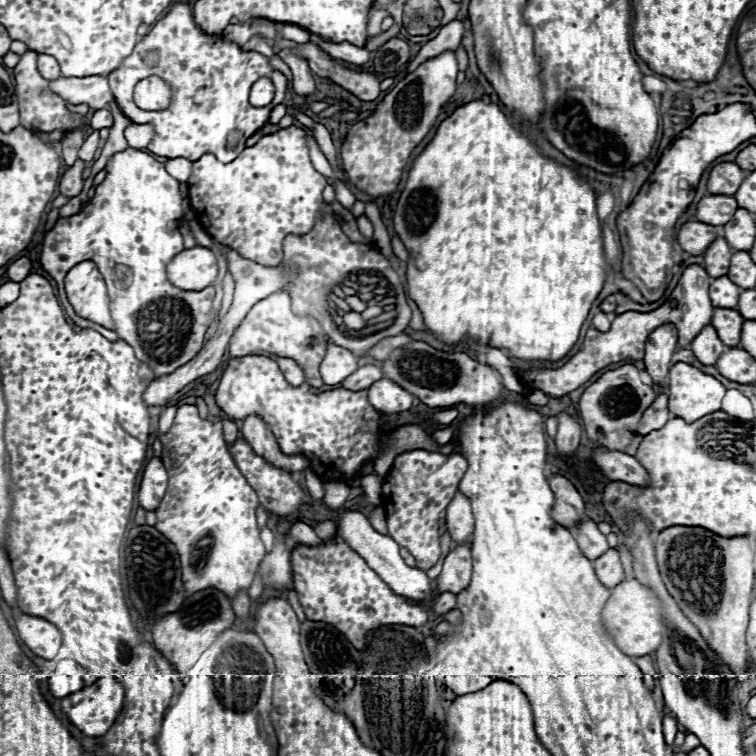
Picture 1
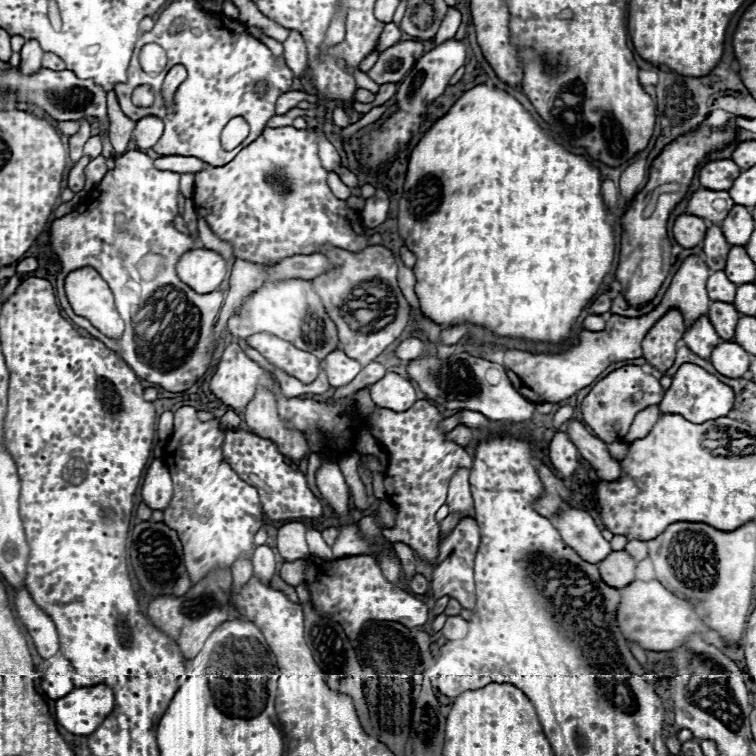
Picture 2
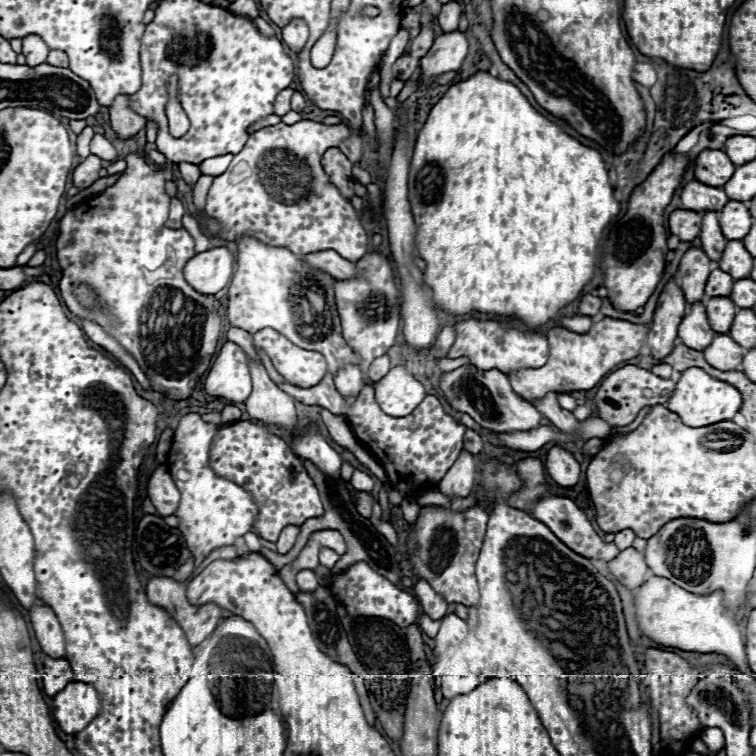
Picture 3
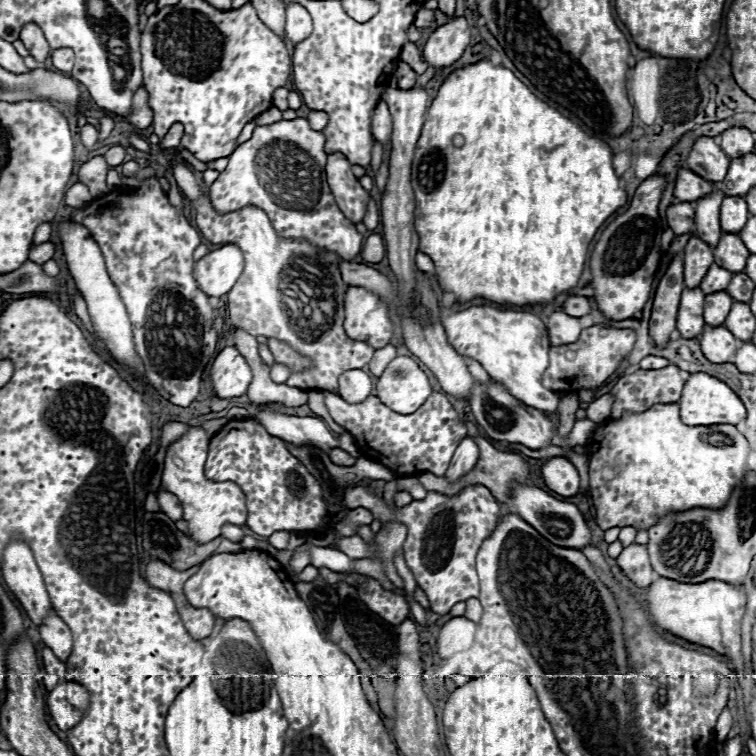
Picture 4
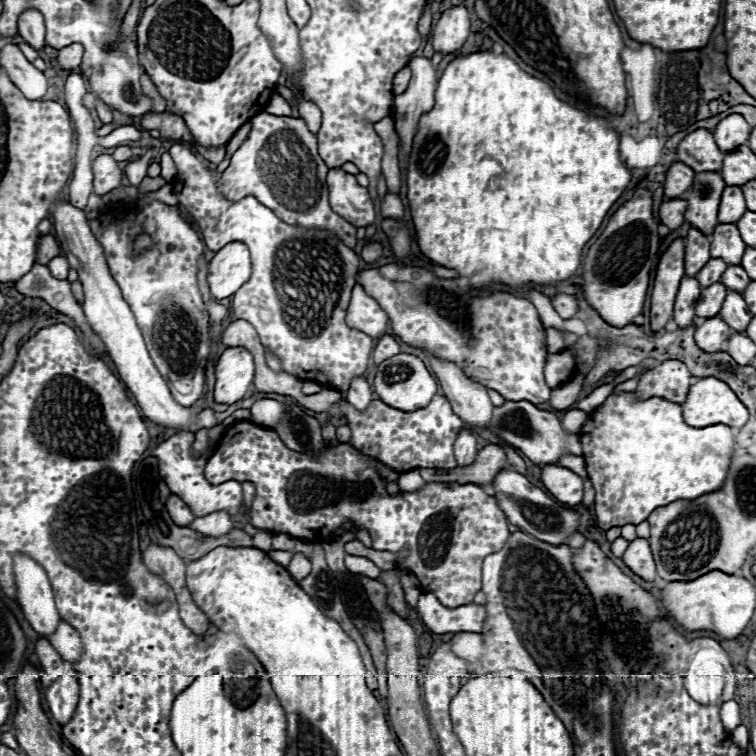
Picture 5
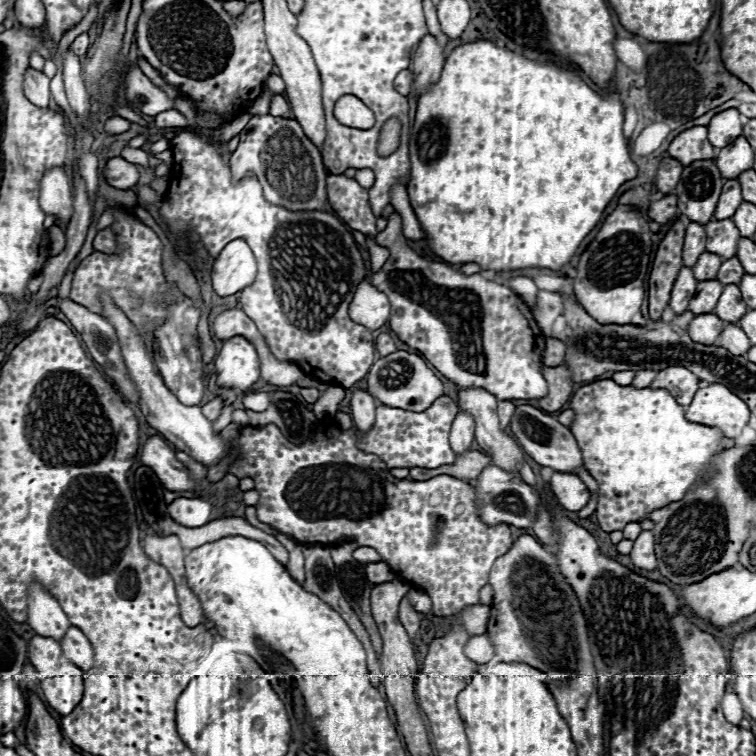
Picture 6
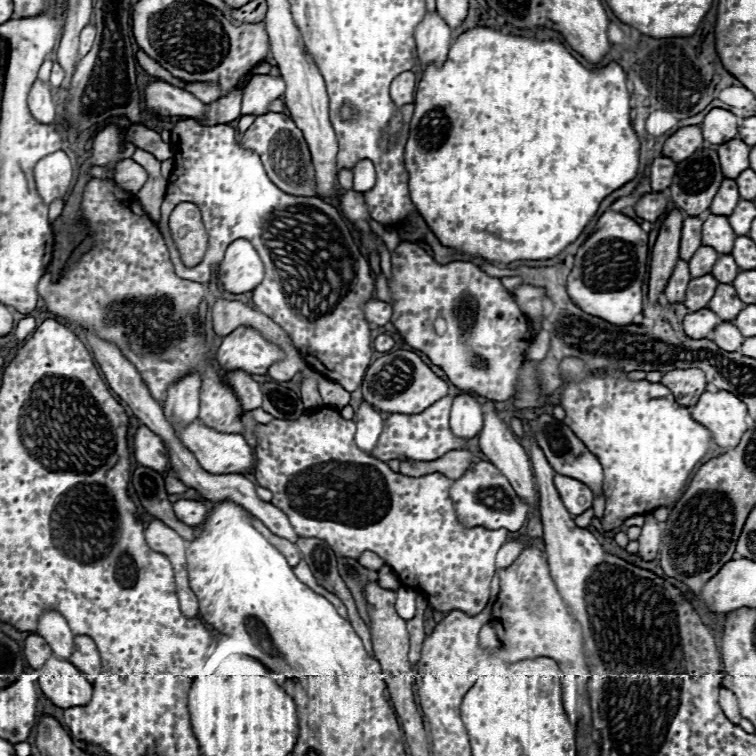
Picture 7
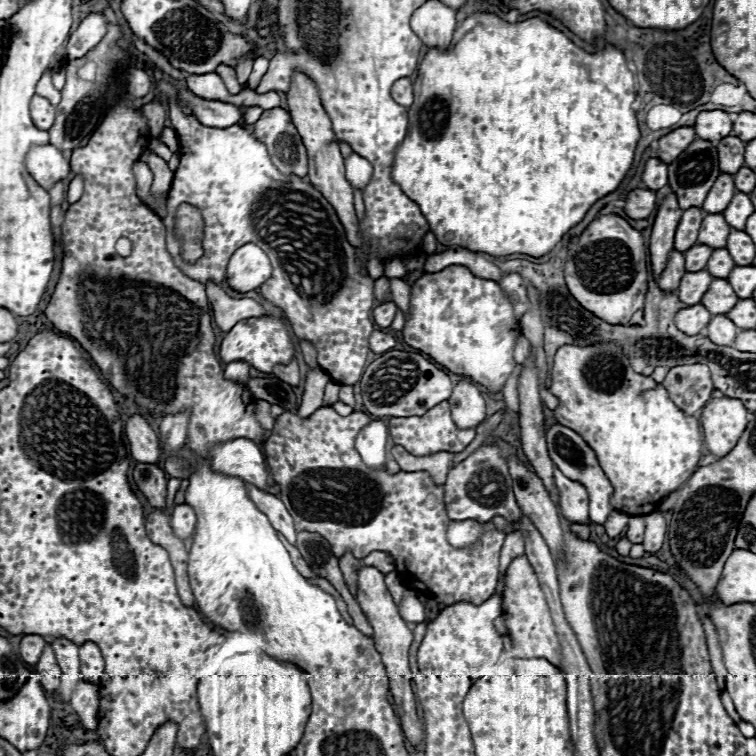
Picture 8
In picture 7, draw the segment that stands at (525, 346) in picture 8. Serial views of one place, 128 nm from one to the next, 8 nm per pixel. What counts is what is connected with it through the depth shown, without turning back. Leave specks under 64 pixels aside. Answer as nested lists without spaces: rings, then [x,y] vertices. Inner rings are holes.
[[[542,330],[542,332],[534,338],[534,342],[530,344],[528,352],[524,354],[526,362],[530,362],[530,360],[542,360],[542,358],[546,356],[546,352],[548,352],[548,344],[550,344],[550,334],[548,334],[546,330]]]

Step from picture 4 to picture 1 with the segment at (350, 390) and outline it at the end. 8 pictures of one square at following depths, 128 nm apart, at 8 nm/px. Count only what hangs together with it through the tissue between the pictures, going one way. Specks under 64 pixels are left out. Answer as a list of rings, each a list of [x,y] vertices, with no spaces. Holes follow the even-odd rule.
[[[328,344],[326,356],[320,364],[320,374],[326,384],[340,384],[344,378],[348,378],[358,368],[358,356],[354,356],[350,350]]]

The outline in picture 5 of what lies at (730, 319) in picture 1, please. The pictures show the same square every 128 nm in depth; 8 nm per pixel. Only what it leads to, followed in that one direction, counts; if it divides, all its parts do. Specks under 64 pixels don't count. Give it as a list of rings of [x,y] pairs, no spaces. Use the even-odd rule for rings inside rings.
[[[720,282],[720,284],[712,284],[708,288],[702,288],[702,294],[700,294],[700,300],[696,302],[696,316],[698,318],[714,318],[718,316],[720,308],[722,308],[722,302],[726,298],[726,286]]]

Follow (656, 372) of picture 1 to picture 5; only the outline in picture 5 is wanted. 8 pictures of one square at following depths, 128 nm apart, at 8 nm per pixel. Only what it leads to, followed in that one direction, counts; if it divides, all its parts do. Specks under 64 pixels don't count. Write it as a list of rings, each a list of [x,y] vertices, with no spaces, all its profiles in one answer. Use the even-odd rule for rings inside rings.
[[[676,238],[660,256],[652,286],[652,330],[660,332],[674,312],[674,298],[684,276],[684,240]]]

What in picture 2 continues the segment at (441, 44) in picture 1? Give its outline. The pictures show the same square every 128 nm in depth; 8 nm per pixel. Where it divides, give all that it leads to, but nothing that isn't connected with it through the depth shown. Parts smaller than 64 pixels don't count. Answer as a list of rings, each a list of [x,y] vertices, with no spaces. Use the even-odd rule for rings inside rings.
[[[450,6],[444,20],[442,20],[442,24],[440,24],[440,28],[438,28],[438,34],[434,36],[434,42],[442,44],[442,42],[454,38],[458,26],[460,26],[460,12],[454,6]]]

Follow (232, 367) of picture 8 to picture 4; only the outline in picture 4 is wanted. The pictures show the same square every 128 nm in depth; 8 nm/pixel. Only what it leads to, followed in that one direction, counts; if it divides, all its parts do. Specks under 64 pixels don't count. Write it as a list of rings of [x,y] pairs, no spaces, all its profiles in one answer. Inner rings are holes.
[[[264,406],[256,416],[260,424],[272,434],[282,438],[284,442],[302,446],[312,444],[328,452],[336,446],[336,436],[328,430],[328,426],[320,418],[310,416],[288,416],[280,410],[274,410],[272,406]]]

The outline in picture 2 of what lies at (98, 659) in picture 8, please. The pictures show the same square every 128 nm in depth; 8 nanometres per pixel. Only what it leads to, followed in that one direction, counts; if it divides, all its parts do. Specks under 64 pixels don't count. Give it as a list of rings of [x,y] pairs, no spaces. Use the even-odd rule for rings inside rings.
[[[24,588],[16,592],[16,610],[22,624],[30,632],[40,656],[52,658],[58,652],[58,632],[52,618],[34,604],[34,600]]]

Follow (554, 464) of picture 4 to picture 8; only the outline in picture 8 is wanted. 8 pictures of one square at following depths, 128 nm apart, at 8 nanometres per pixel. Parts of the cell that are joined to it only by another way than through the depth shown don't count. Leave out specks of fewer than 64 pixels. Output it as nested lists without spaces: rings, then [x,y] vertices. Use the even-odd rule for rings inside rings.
[[[558,468],[554,472],[554,484],[558,488],[558,504],[562,516],[570,524],[590,524],[588,520],[588,494],[586,488],[578,482],[568,480]]]

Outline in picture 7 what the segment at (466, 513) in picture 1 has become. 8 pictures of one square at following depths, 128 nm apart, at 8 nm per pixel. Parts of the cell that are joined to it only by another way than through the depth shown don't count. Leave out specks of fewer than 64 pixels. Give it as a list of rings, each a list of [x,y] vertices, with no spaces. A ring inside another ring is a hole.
[[[470,392],[458,394],[452,402],[450,430],[460,438],[472,438],[480,432],[482,424],[484,424],[482,404],[476,400],[476,396]]]

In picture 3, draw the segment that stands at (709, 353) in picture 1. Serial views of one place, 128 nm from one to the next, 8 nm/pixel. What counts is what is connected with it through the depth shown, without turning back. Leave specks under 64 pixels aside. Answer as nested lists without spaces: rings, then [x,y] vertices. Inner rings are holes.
[[[702,302],[688,304],[684,320],[680,322],[680,328],[678,328],[678,336],[682,338],[686,346],[696,348],[696,350],[704,350],[712,342],[716,332],[712,332],[708,324],[706,308]]]

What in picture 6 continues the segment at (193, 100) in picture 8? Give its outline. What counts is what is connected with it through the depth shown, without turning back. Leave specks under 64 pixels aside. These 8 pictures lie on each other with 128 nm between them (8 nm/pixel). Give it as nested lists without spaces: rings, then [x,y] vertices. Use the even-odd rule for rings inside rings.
[[[130,66],[126,74],[126,102],[146,116],[158,116],[160,112],[174,108],[174,98],[170,98],[162,88],[156,88],[138,66]]]

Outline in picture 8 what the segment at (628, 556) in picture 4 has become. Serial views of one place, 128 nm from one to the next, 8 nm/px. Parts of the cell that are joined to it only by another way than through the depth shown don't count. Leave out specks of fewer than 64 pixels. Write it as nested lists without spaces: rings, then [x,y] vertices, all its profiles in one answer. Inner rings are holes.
[[[652,512],[652,514],[646,514],[646,534],[644,534],[644,550],[646,552],[658,552],[664,544],[664,538],[666,538],[666,520],[660,512]]]

